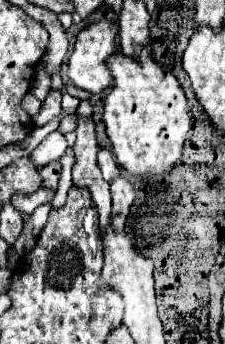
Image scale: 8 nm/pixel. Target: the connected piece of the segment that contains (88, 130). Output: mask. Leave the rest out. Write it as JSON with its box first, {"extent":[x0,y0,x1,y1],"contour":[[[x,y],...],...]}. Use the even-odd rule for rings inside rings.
{"extent":[72,114,110,228],"contour":[[[72,114],[72,118],[78,120],[76,128],[76,142],[74,142],[74,154],[76,164],[72,168],[72,182],[78,188],[88,188],[92,194],[92,200],[100,214],[100,228],[104,228],[110,222],[110,186],[102,178],[102,172],[96,164],[98,154],[98,142],[94,134],[94,122],[80,118],[78,114]]]}

